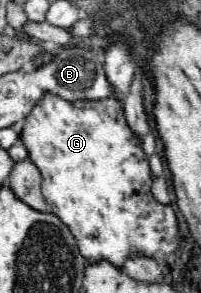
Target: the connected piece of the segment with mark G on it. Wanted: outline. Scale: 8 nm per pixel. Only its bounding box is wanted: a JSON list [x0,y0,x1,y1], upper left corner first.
[17,92,178,268]

